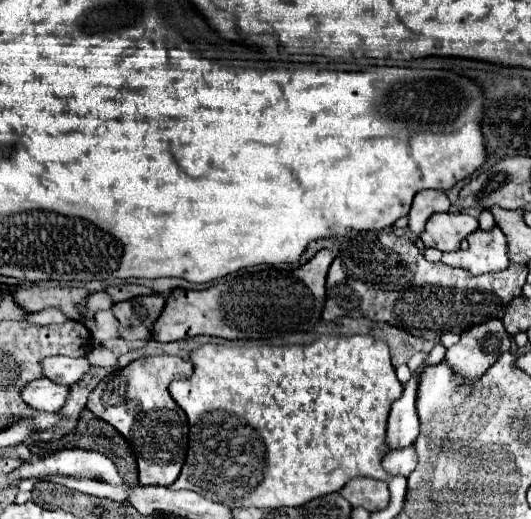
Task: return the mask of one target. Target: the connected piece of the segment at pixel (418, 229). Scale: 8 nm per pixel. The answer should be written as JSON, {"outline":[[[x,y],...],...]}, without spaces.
{"outline":[[[420,191],[414,197],[412,209],[408,213],[408,229],[414,233],[414,237],[420,237],[424,233],[424,225],[426,221],[434,215],[434,213],[444,213],[450,209],[450,201],[446,197],[446,193],[442,191]]]}

